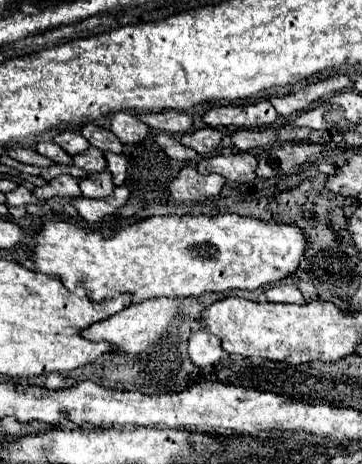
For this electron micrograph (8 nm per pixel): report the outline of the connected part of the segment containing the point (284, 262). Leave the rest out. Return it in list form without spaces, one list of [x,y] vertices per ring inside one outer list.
[[[155,215],[121,231],[87,231],[67,221],[47,221],[39,229],[31,261],[33,271],[57,275],[71,291],[83,287],[93,301],[129,293],[131,303],[143,303],[153,297],[197,297],[205,291],[253,291],[291,275],[301,261],[301,253],[305,253],[305,237],[295,225],[263,223],[241,215]]]

